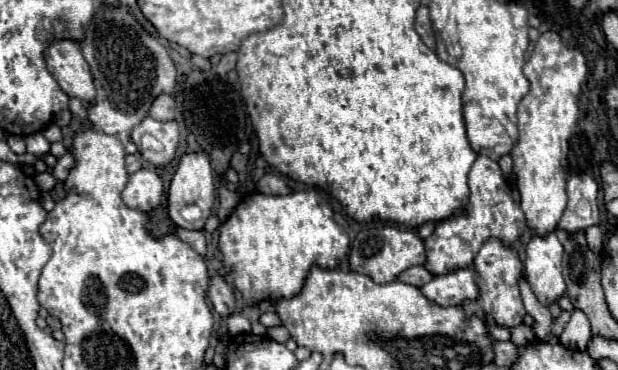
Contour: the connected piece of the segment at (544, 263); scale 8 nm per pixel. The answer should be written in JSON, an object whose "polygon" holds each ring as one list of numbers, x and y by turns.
{"polygon":[[555,232,545,236,535,234,527,244,525,276,541,304,551,306,565,294,565,282,561,276,563,246]]}

